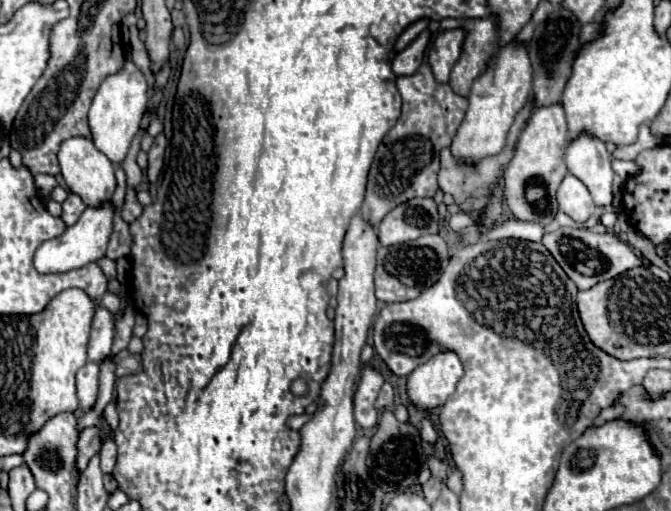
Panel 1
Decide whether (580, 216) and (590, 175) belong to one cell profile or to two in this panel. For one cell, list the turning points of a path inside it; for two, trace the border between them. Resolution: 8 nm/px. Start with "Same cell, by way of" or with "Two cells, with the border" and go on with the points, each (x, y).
Two cells, with the border (569, 173), (584, 183), (598, 209)

